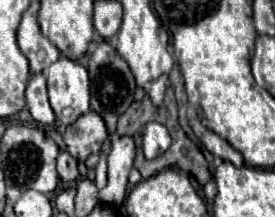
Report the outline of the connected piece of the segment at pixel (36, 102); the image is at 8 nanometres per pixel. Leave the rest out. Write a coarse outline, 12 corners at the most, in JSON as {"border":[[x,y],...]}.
{"border":[[34,74],[26,86],[26,104],[40,124],[56,116],[46,94],[46,76]]}

